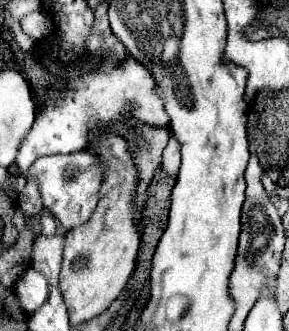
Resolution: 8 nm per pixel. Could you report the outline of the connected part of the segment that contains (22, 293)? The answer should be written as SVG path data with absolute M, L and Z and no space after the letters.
M26 269L16 281L16 299L26 313L34 313L48 297L48 281L36 269Z

